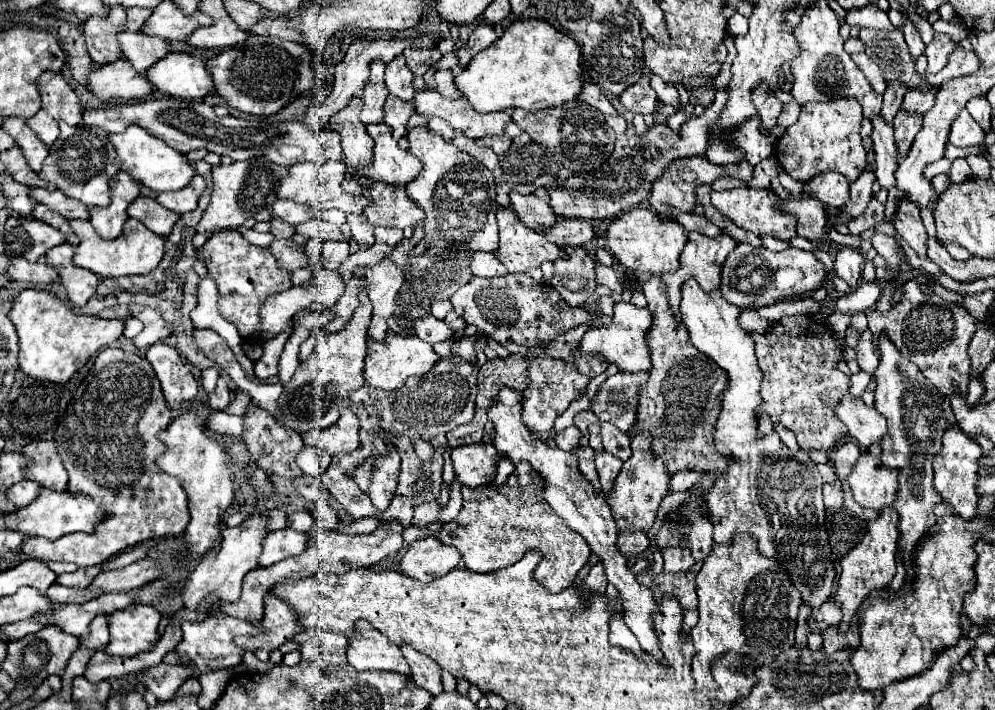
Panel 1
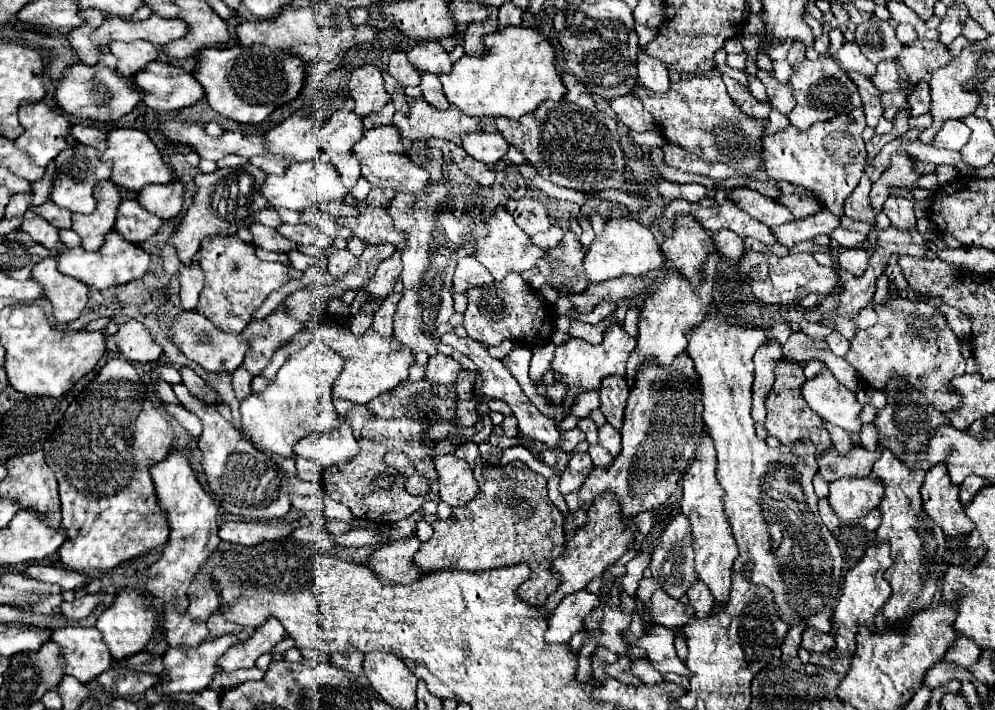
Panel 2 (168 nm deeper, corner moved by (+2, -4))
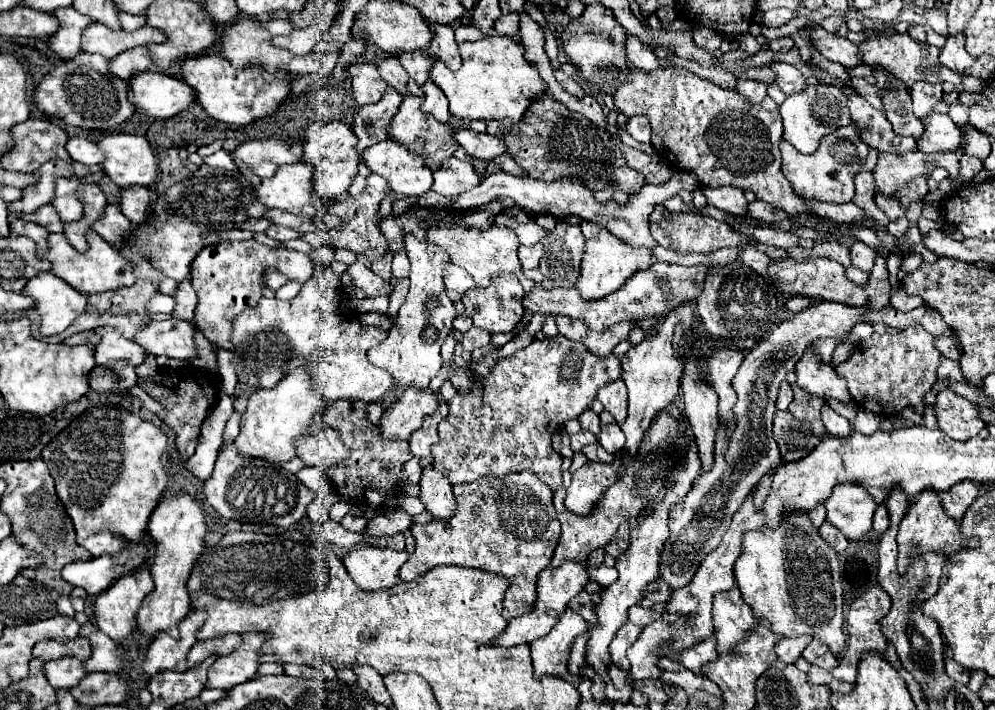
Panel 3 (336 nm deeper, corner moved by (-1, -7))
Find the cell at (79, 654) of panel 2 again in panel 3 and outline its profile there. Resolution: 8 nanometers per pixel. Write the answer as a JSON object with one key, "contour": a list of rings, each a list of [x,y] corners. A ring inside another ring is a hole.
{"contour":[[[63,657],[57,661],[47,661],[43,665],[45,677],[53,689],[71,689],[77,687],[81,677],[87,675],[83,663],[77,657]]]}

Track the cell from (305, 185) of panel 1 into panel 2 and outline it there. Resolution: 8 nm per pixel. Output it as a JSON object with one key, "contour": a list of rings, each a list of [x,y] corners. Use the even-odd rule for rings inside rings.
{"contour":[[[318,160],[296,162],[282,176],[270,174],[262,186],[262,194],[266,196],[268,204],[274,208],[288,208],[288,210],[298,210],[298,212],[304,212],[308,208],[318,208],[336,218],[358,214],[358,210],[354,206],[344,204],[348,190],[340,182],[338,170],[330,162],[318,162]]]}

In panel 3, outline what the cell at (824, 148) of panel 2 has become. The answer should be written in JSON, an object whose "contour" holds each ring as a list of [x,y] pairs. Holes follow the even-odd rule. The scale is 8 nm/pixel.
{"contour":[[[855,125],[841,127],[831,135],[827,135],[825,141],[821,141],[821,149],[817,149],[817,153],[811,153],[811,155],[797,153],[787,141],[781,141],[779,147],[783,155],[781,171],[789,179],[789,183],[793,185],[799,197],[825,201],[825,203],[849,203],[853,199],[853,193],[855,193],[853,173],[859,171],[859,167],[863,165],[869,153],[869,147],[859,139],[855,131]]]}

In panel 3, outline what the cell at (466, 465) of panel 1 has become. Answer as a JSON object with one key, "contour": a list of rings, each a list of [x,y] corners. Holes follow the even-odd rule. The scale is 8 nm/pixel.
{"contour":[[[431,465],[423,469],[419,499],[433,515],[433,519],[449,519],[457,507],[449,481],[445,481],[445,475],[435,473]]]}

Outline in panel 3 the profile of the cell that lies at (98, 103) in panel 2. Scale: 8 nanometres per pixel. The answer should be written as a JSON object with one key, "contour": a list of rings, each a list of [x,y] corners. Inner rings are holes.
{"contour":[[[81,52],[81,55],[51,67],[33,93],[33,103],[47,117],[55,117],[67,125],[81,129],[107,129],[127,121],[135,107],[129,101],[127,81],[108,73],[109,60],[99,54]]]}

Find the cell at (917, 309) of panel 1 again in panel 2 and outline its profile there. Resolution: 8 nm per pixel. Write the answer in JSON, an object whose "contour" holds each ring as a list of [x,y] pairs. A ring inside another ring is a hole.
{"contour":[[[908,296],[888,298],[882,304],[874,304],[874,312],[878,316],[878,322],[872,328],[858,330],[854,340],[850,342],[850,350],[846,354],[846,360],[858,370],[864,384],[870,388],[876,388],[876,390],[884,390],[884,384],[890,380],[890,374],[900,372],[900,374],[906,374],[914,386],[920,388],[924,398],[934,408],[938,408],[942,412],[956,410],[962,404],[962,398],[950,390],[950,380],[954,376],[964,374],[966,360],[962,356],[962,344],[960,344],[958,336],[952,332],[946,316],[936,306],[928,304],[926,300],[912,300]]]}

